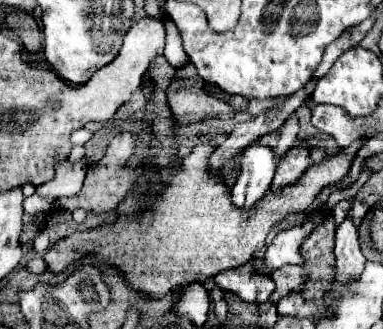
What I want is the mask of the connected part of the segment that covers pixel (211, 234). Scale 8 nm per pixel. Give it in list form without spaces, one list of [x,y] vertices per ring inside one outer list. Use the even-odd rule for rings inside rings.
[[[357,141],[351,147],[341,149],[339,155],[325,157],[319,165],[311,165],[295,185],[285,187],[281,193],[269,191],[255,209],[233,209],[231,191],[219,177],[213,177],[207,171],[207,159],[215,147],[201,143],[183,157],[179,169],[173,169],[171,173],[161,171],[163,193],[155,197],[151,211],[133,219],[119,217],[113,225],[97,227],[87,233],[73,233],[53,245],[45,253],[45,261],[49,271],[61,273],[75,265],[79,257],[97,255],[105,265],[121,271],[131,289],[143,291],[151,299],[161,299],[171,289],[185,283],[205,283],[205,279],[227,269],[247,265],[255,253],[265,247],[267,233],[277,223],[289,213],[305,213],[323,187],[337,183],[347,175],[361,145],[363,141]]]

